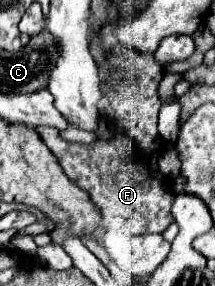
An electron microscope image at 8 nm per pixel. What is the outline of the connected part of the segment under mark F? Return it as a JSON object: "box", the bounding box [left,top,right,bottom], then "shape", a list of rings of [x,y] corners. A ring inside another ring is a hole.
{"box":[35,34,175,234],"shape":[[[111,34],[105,42],[111,46],[107,60],[129,74],[127,82],[123,82],[117,92],[103,92],[113,106],[115,136],[111,140],[99,140],[85,146],[63,140],[59,130],[53,126],[37,126],[35,130],[49,150],[53,150],[65,174],[89,192],[91,200],[103,214],[103,224],[109,230],[121,230],[125,234],[161,234],[173,222],[171,204],[175,198],[167,190],[165,176],[157,168],[157,158],[161,154],[161,136],[157,132],[161,100],[157,96],[157,86],[163,78],[163,68],[151,52],[137,52],[121,46]]]}

